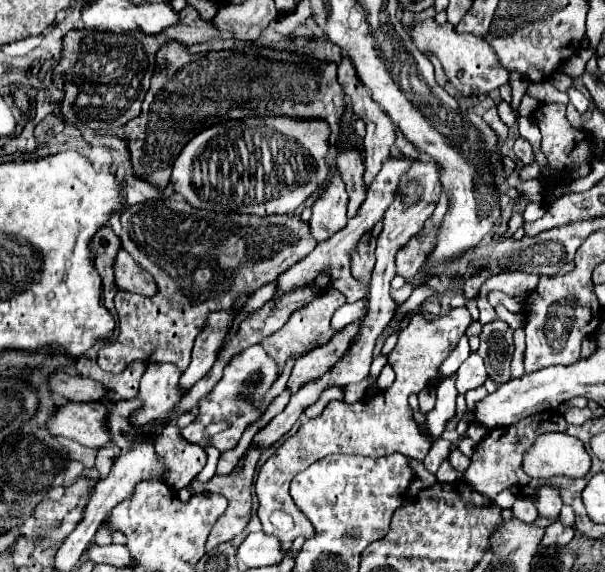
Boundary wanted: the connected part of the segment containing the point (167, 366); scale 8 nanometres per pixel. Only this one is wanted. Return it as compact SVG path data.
M149 363L139 387L139 399L143 399L143 409L133 413L131 421L135 425L147 425L153 419L173 411L173 407L183 397L179 377L181 371L173 363Z

